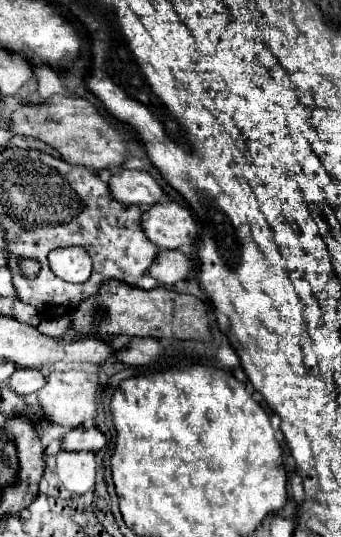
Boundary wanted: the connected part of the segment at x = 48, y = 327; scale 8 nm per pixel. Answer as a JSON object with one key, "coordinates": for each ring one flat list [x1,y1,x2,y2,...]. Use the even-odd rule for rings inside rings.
{"coordinates":[[62,315,62,317,56,317,56,319,42,319,42,323,40,323,36,329,38,329,40,333,44,333,44,335,50,335,50,337,58,339,68,327,70,327,68,317]]}

